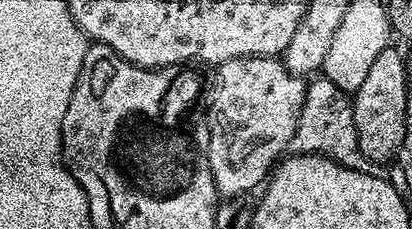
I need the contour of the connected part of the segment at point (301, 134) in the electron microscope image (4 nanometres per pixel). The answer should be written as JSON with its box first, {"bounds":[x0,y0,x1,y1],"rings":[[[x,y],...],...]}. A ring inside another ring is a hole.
{"bounds":[291,77,372,172],"rings":[[[325,77],[314,80],[316,81],[311,80],[305,88],[303,109],[299,115],[295,135],[292,136],[291,150],[295,153],[322,153],[340,165],[369,172],[372,163],[366,160],[358,147],[351,96]]]}

